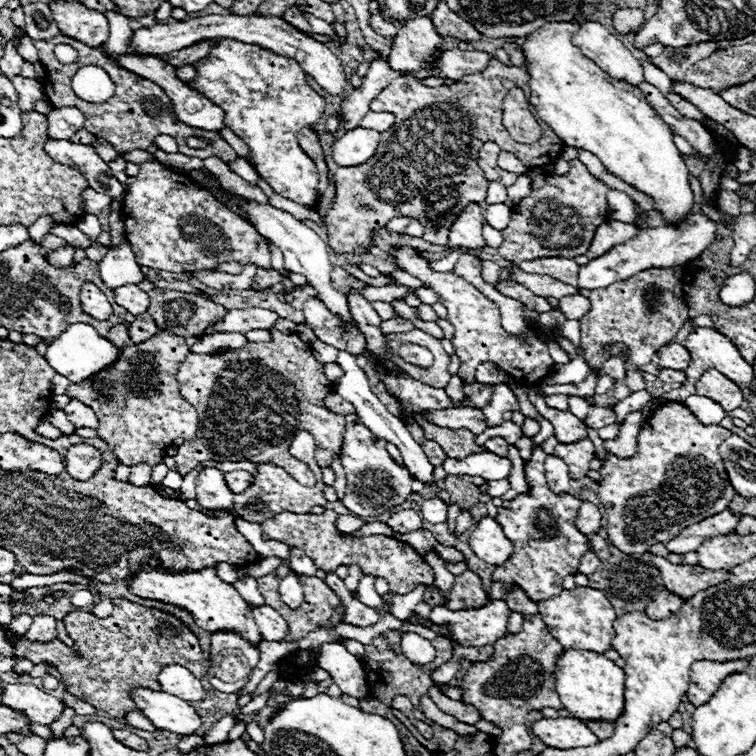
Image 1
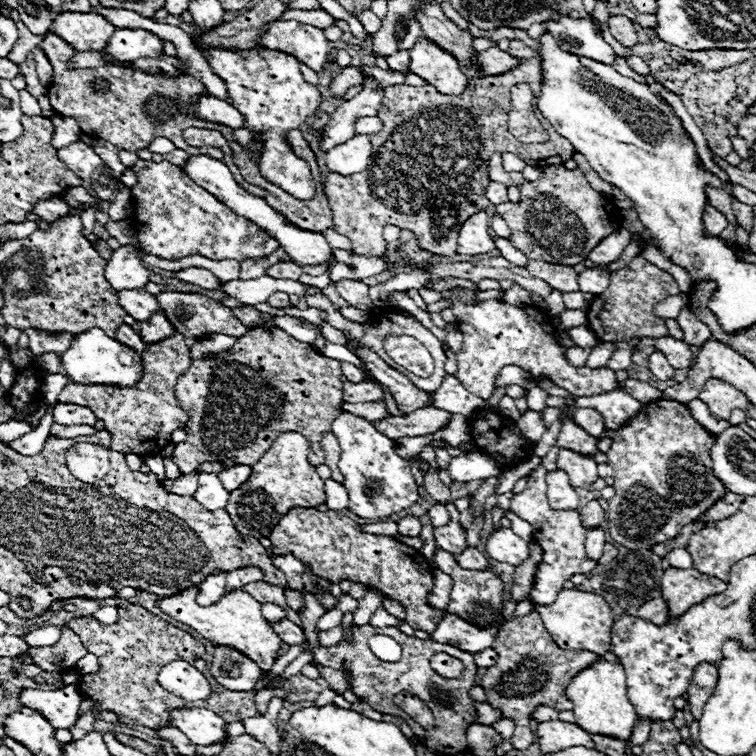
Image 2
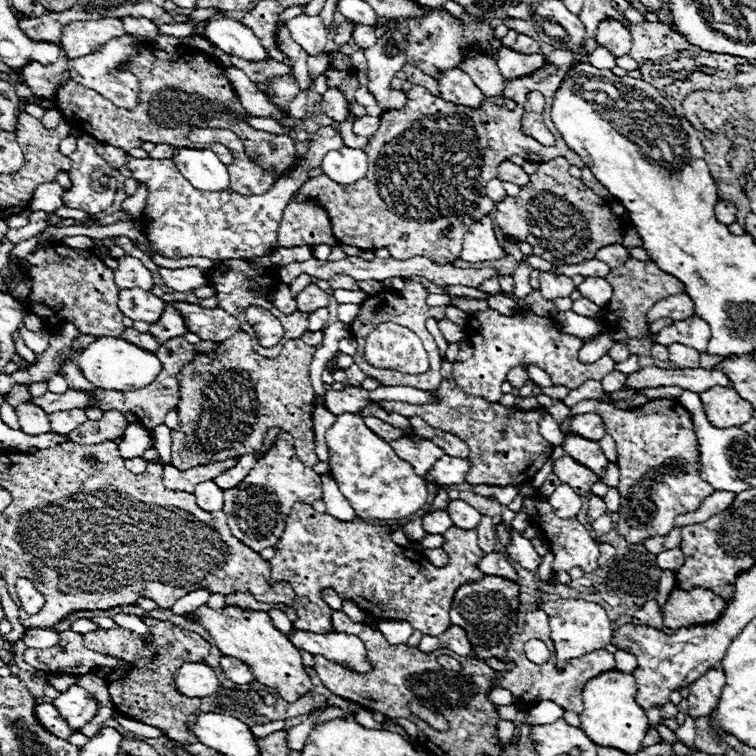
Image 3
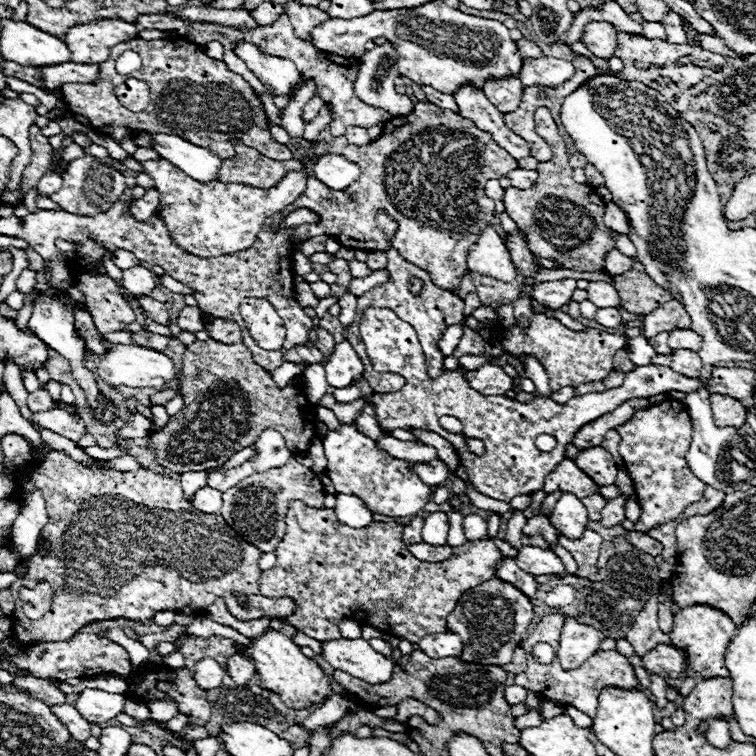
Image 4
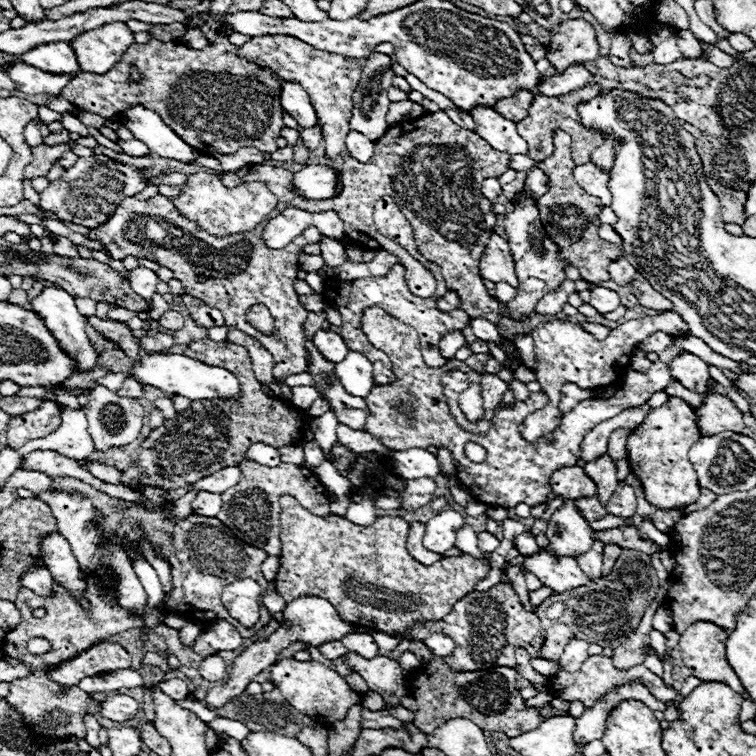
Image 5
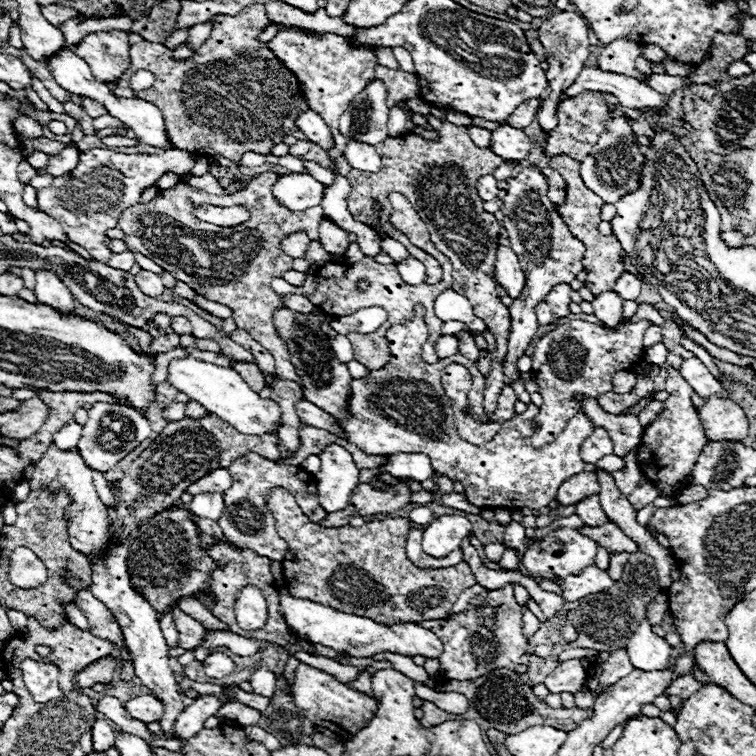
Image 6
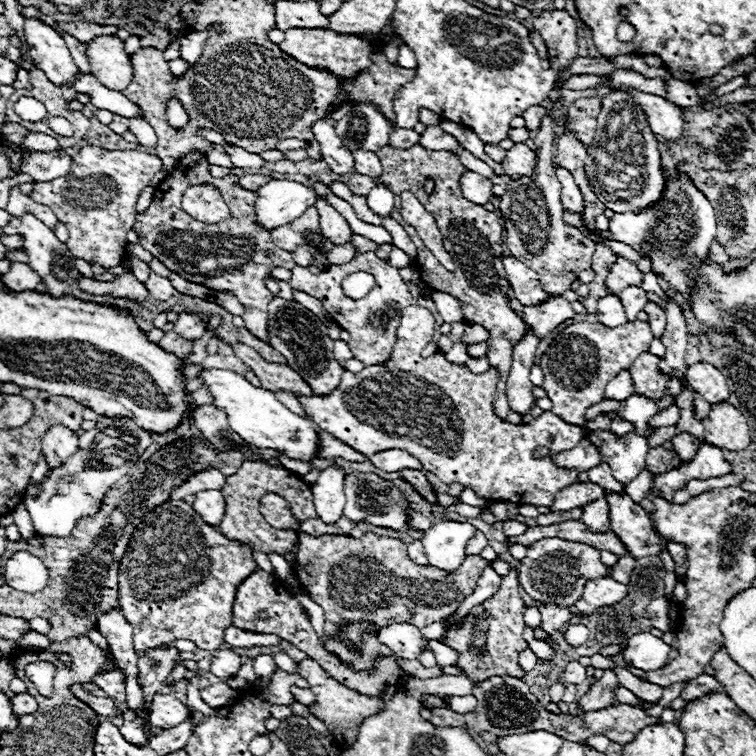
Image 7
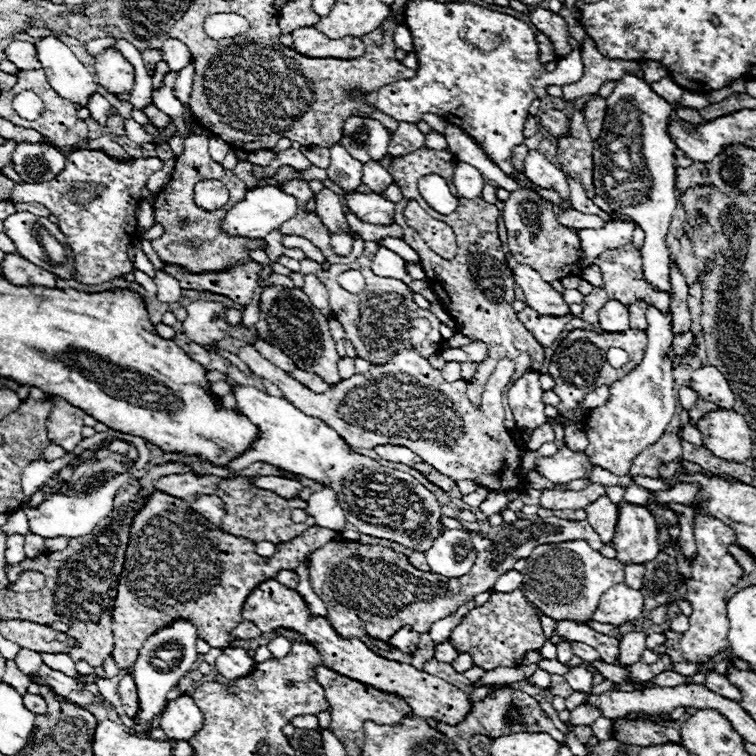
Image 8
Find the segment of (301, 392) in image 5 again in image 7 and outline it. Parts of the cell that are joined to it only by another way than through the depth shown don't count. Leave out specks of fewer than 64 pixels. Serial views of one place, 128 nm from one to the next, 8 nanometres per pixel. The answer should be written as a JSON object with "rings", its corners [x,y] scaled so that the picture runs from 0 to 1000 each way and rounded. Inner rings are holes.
{"rings":[[[257,198],[233,217],[230,228],[225,228],[214,238],[214,246],[206,246],[204,265],[190,283],[180,286],[177,304],[185,310],[185,323],[201,339],[206,339],[222,357],[243,365],[246,370],[275,376],[275,381],[296,381],[310,386],[312,394],[325,407],[323,431],[333,442],[344,444],[344,450],[354,452],[352,429],[354,429],[354,399],[360,397],[360,389],[352,384],[349,370],[354,368],[360,352],[389,354],[392,347],[386,344],[386,336],[373,336],[373,331],[360,320],[354,304],[339,299],[336,265],[339,254],[317,249],[312,230],[283,235],[275,225],[272,204]],[[267,241],[278,241],[291,249],[304,275],[307,283],[304,288],[288,296],[270,296],[257,291],[241,278],[238,262],[243,251]]]}

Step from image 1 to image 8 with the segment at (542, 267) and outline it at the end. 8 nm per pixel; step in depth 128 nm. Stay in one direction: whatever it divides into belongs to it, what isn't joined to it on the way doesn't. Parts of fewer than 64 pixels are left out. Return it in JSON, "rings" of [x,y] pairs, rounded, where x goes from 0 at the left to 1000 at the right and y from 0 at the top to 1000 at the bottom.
{"rings":[[[698,405],[690,413],[685,413],[685,423],[698,434],[698,439],[704,439],[704,444],[709,444],[709,450],[720,460],[725,460],[741,444],[754,421],[757,418],[714,418]]]}

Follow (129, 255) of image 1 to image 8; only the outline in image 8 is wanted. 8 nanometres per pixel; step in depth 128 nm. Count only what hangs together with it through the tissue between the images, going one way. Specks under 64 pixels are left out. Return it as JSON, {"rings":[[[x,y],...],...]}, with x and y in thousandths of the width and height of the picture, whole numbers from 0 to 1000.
{"rings":[[[209,357],[204,365],[204,373],[209,378],[209,397],[212,399],[235,399],[241,394],[241,381],[230,365],[222,365],[220,360]]]}

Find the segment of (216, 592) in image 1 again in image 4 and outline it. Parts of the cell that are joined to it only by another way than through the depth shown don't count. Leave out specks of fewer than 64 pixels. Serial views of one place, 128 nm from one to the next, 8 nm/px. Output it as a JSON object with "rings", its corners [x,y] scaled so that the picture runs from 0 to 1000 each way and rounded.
{"rings":[[[360,833],[333,847],[331,854],[320,854],[317,860],[325,860],[339,873],[339,889],[344,892],[344,907],[370,918],[373,929],[381,931],[381,937],[399,939],[415,931],[429,931],[437,923],[442,899],[434,892],[429,892],[429,886],[413,870],[405,870],[381,841]]]}

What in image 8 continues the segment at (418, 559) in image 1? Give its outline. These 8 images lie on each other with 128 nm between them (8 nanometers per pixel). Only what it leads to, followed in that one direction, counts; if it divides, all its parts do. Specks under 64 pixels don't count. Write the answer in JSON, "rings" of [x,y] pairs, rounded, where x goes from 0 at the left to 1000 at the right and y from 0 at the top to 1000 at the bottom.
{"rings":[[[714,683],[709,688],[683,688],[648,709],[651,722],[632,730],[624,757],[608,767],[587,767],[587,762],[577,762],[574,757],[556,757],[534,733],[524,733],[516,725],[439,714],[407,735],[410,775],[434,802],[434,823],[450,836],[450,841],[479,844],[481,839],[489,839],[500,847],[511,847],[537,825],[553,825],[553,836],[566,836],[577,820],[603,810],[619,791],[648,780],[667,757],[680,751],[683,741],[698,738],[709,722],[767,712],[778,714],[788,728],[799,722],[775,688],[757,690],[735,683],[720,688]]]}

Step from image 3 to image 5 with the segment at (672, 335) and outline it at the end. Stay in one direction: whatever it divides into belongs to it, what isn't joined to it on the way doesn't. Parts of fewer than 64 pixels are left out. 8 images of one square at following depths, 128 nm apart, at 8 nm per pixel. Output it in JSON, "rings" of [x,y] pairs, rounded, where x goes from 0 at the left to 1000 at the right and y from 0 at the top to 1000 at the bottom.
{"rings":[[[905,444],[902,450],[892,450],[892,455],[899,460],[899,463],[905,463],[905,466],[913,466],[913,468],[918,468],[918,471],[923,471],[923,474],[929,474],[931,479],[937,479],[937,481],[944,481],[944,484],[950,484],[950,487],[963,487],[963,489],[968,489],[971,495],[989,495],[987,489],[981,489],[981,484],[979,484],[979,479],[971,479],[971,476],[963,476],[963,474],[952,474],[947,466],[942,466],[926,447],[918,447],[918,444]]]}

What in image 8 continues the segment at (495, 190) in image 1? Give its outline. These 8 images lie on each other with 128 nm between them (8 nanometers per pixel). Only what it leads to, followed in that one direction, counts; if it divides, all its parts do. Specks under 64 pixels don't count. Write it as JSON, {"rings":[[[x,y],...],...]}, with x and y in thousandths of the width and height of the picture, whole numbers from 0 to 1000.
{"rings":[[[603,214],[601,246],[614,262],[635,262],[635,254],[640,249],[640,233],[627,220],[616,214]]]}

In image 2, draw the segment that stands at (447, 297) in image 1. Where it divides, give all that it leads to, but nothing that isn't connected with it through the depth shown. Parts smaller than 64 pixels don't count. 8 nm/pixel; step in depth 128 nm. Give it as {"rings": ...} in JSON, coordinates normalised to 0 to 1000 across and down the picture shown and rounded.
{"rings":[[[601,386],[601,415],[606,423],[606,437],[614,444],[611,466],[606,466],[606,489],[603,500],[611,505],[611,511],[638,526],[646,529],[651,519],[656,516],[653,505],[667,484],[688,484],[696,492],[701,492],[706,500],[725,497],[738,508],[741,513],[751,516],[759,524],[786,524],[796,519],[807,519],[817,511],[815,492],[804,484],[796,487],[778,487],[778,484],[757,484],[749,476],[749,458],[738,455],[735,437],[728,429],[728,421],[706,405],[685,407],[675,405],[664,397],[643,397],[638,402],[624,405],[622,394],[627,394],[624,386]]]}

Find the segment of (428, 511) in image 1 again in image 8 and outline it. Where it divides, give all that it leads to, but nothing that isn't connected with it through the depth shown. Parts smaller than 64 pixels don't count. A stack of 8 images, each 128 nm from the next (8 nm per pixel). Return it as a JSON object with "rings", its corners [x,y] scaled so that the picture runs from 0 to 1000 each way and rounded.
{"rings":[[[590,701],[574,714],[571,725],[563,730],[563,741],[571,757],[590,765],[608,765],[627,749],[632,728],[627,725],[622,709],[611,701]]]}

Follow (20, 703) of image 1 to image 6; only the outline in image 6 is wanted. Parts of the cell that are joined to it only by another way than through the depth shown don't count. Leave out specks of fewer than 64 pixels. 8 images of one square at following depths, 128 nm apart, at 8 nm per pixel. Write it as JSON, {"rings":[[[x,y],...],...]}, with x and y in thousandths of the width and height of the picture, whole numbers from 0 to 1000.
{"rings":[[[188,918],[175,923],[164,937],[169,937],[169,944],[180,952],[196,955],[212,955],[212,947],[217,947],[217,931],[204,918]]]}

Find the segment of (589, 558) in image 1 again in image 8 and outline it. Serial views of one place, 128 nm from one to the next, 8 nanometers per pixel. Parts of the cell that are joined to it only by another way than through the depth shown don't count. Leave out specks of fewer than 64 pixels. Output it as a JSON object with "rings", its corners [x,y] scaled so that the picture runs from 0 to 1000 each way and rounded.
{"rings":[[[868,405],[854,411],[857,460],[849,481],[823,503],[807,511],[807,526],[802,534],[783,540],[772,556],[772,571],[778,579],[775,601],[783,614],[791,614],[812,627],[831,627],[836,608],[860,587],[865,587],[878,571],[894,545],[894,519],[889,497],[889,476],[884,463],[889,460],[889,413],[873,413]]]}

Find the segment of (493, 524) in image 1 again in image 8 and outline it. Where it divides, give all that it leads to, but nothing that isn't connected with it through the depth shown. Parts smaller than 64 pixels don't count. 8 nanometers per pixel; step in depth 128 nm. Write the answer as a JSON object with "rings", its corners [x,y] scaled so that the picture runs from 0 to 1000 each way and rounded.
{"rings":[[[817,772],[815,778],[810,778],[810,783],[799,786],[799,794],[794,794],[794,804],[786,820],[820,828],[841,820],[849,812],[849,804],[852,804],[849,783],[828,772]]]}

